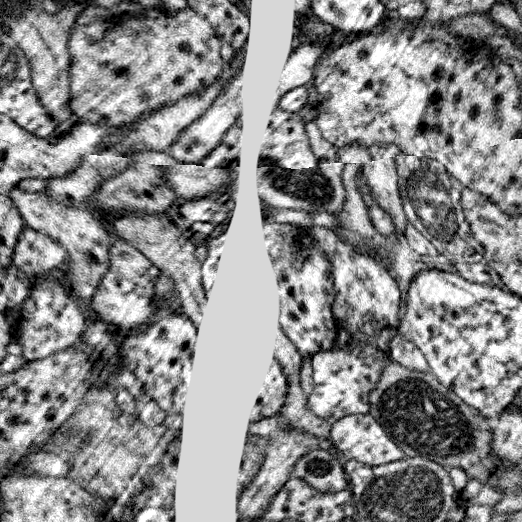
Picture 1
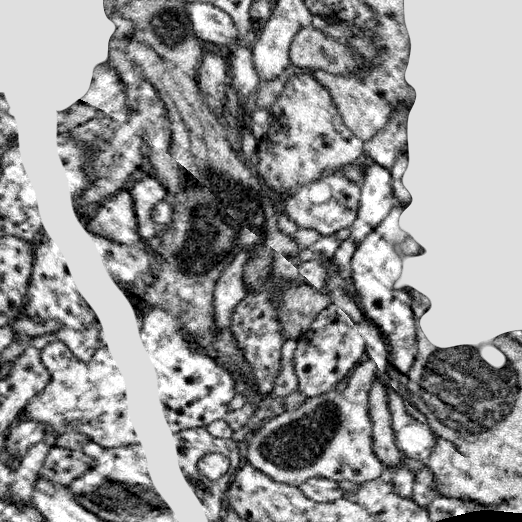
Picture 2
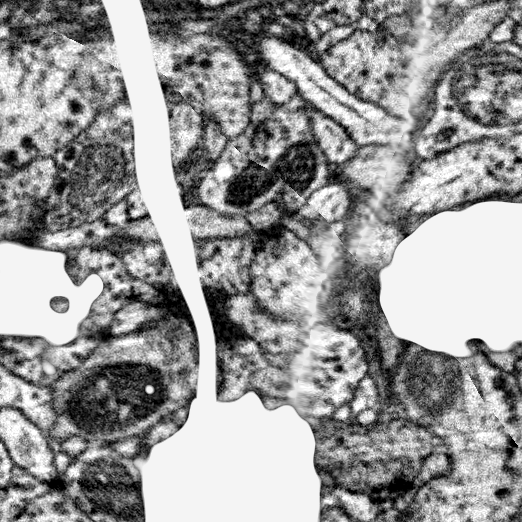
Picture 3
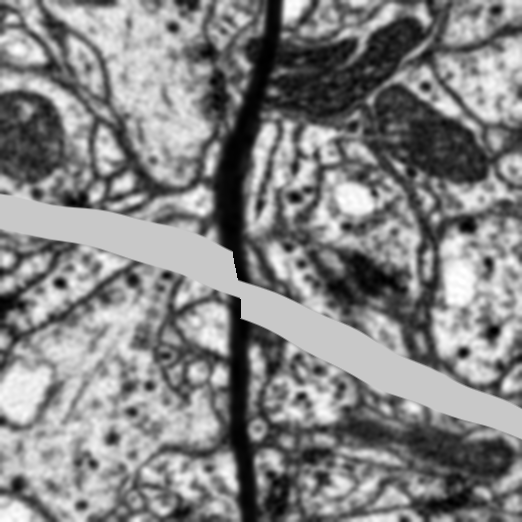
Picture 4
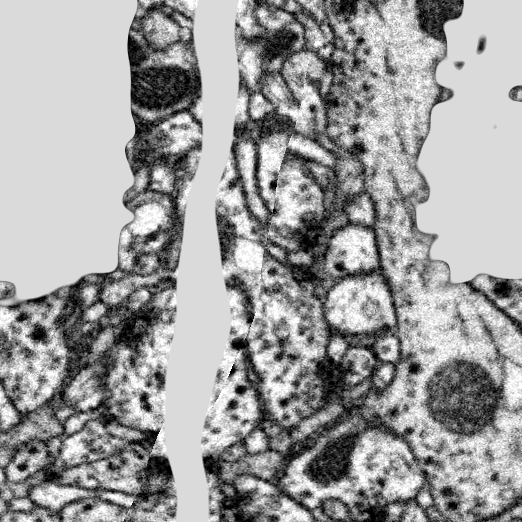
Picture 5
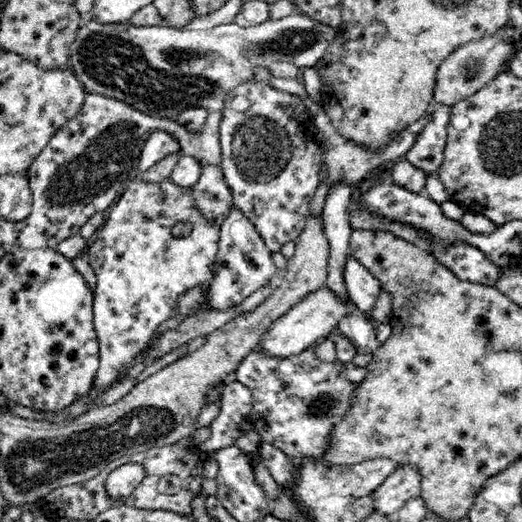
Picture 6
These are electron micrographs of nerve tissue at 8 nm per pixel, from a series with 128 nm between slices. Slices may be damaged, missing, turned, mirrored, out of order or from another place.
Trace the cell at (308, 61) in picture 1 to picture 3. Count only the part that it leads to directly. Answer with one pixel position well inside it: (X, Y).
(339, 151)

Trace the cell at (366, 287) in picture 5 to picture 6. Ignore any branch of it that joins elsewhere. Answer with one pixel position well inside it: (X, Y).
(319, 314)

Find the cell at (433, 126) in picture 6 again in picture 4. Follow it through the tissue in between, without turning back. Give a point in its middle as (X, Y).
(110, 151)

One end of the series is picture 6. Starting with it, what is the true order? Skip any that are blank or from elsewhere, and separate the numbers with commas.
6, 4, 5, 2, 3, 1

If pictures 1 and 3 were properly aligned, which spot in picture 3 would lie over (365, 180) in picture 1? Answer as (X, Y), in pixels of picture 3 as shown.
(197, 164)

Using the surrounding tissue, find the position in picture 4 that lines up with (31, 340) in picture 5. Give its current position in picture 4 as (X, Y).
(483, 317)

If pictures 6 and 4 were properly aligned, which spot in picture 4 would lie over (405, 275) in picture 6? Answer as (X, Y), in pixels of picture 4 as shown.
(134, 302)

